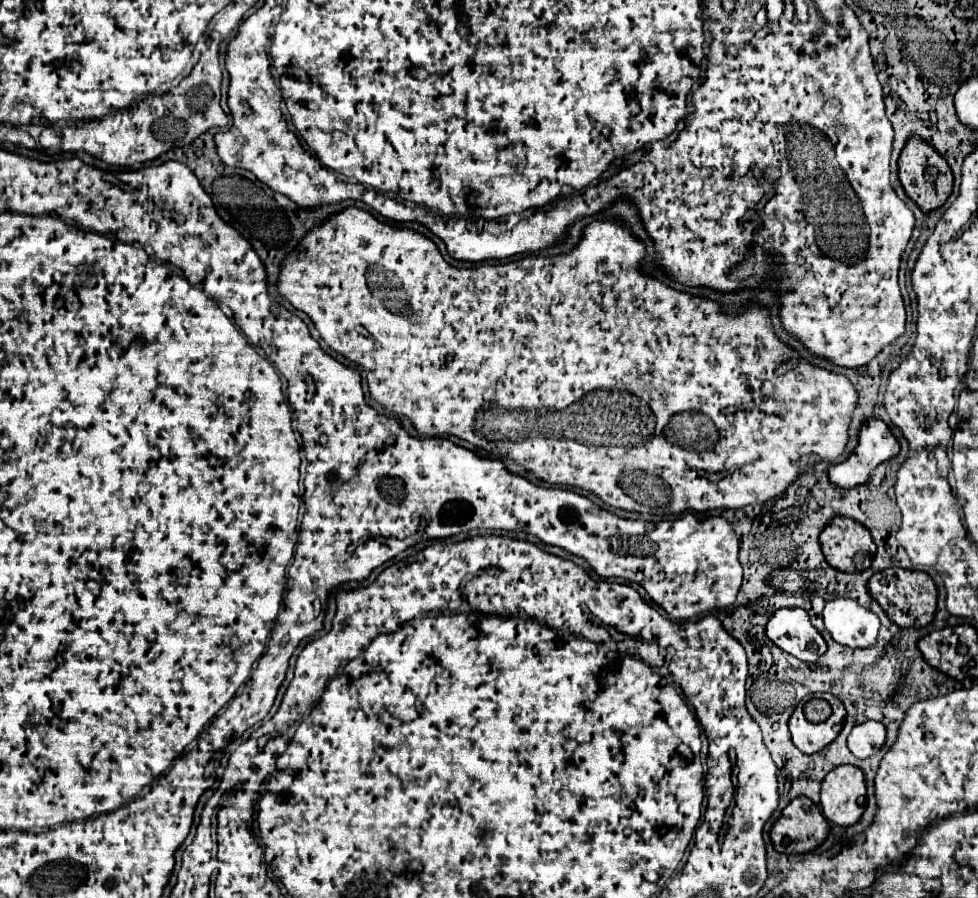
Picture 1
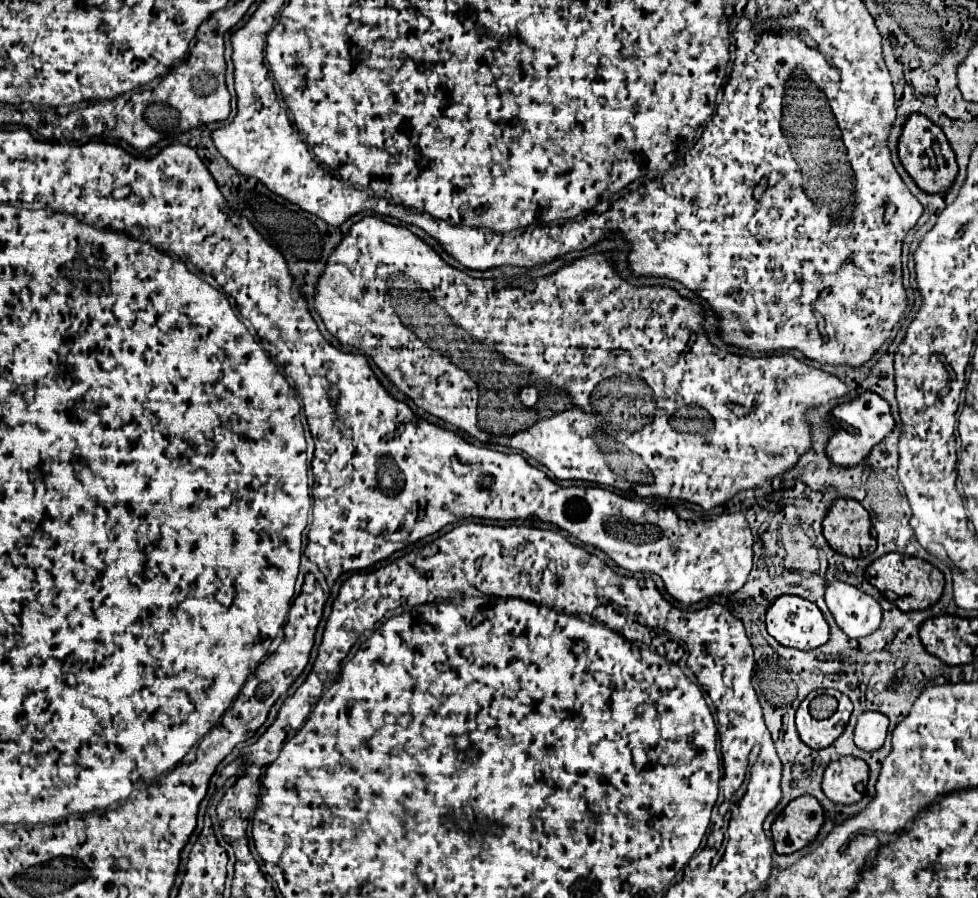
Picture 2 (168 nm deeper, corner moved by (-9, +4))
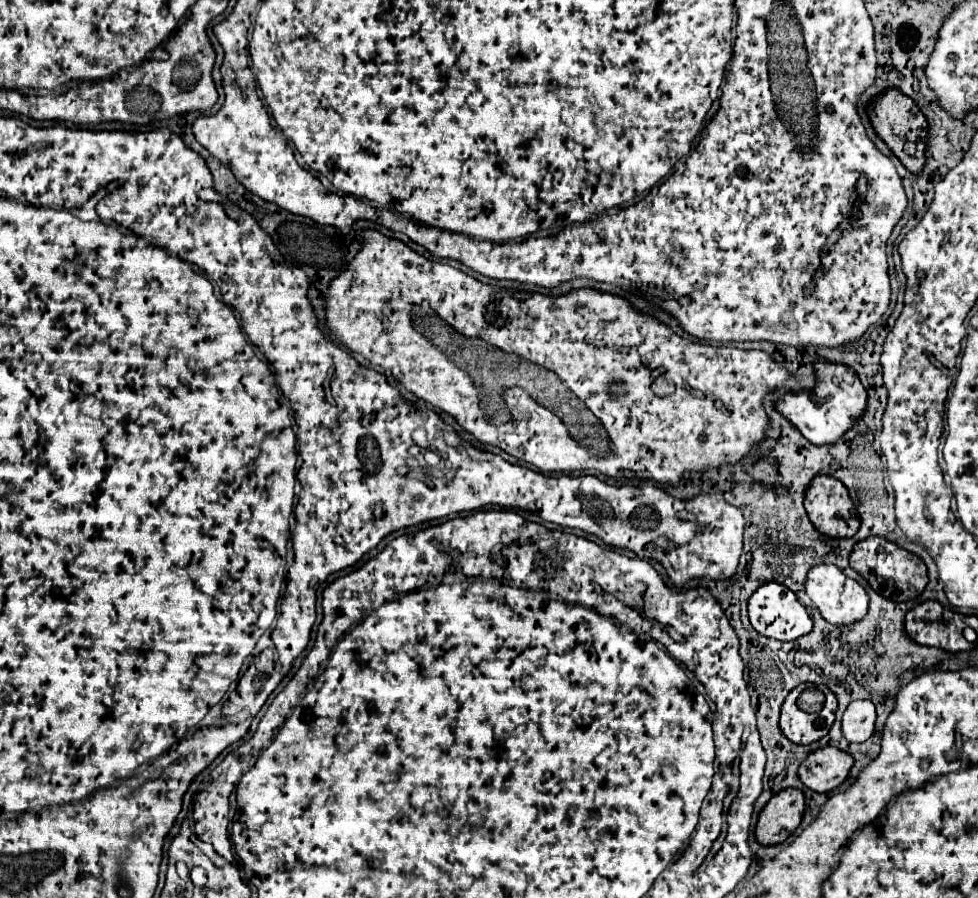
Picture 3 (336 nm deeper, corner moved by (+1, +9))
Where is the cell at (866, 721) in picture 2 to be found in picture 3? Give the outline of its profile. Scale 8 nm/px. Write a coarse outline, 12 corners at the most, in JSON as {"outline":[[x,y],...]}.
{"outline":[[853,701],[843,713],[843,735],[867,741],[875,731],[875,705]]}

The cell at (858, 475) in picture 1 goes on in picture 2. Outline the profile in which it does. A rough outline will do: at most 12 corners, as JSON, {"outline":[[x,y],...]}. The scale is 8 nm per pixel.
{"outline":[[863,392],[831,410],[825,452],[859,464],[895,426],[889,404]]}

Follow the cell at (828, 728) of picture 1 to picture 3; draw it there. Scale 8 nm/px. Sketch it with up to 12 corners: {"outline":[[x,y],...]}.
{"outline":[[827,685],[825,707],[805,713],[793,689],[783,707],[779,727],[793,743],[809,745],[825,737],[835,721],[837,699]]}

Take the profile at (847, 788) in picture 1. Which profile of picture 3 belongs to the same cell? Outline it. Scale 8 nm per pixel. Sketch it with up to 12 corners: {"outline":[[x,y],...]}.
{"outline":[[821,747],[799,767],[799,779],[817,793],[837,789],[853,757]]}

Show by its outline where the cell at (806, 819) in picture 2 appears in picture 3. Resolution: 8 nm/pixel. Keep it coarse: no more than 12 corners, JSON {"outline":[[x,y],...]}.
{"outline":[[779,791],[763,807],[755,835],[783,843],[801,823],[805,797]]}

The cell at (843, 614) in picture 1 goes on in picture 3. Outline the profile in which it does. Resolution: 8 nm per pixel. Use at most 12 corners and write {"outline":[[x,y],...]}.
{"outline":[[817,565],[805,591],[823,619],[857,623],[869,597],[835,565]]}

